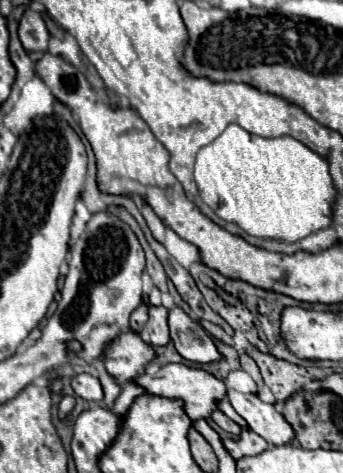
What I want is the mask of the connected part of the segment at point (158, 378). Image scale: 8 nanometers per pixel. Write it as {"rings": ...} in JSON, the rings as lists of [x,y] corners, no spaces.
{"rings":[[[166,364],[158,368],[154,374],[140,374],[134,384],[140,384],[146,394],[150,396],[164,396],[164,398],[176,398],[184,402],[184,412],[190,420],[198,418],[210,418],[210,412],[216,410],[216,400],[222,400],[226,396],[226,386],[222,380],[214,378],[212,374],[198,370],[198,368],[188,368],[184,364]]]}

